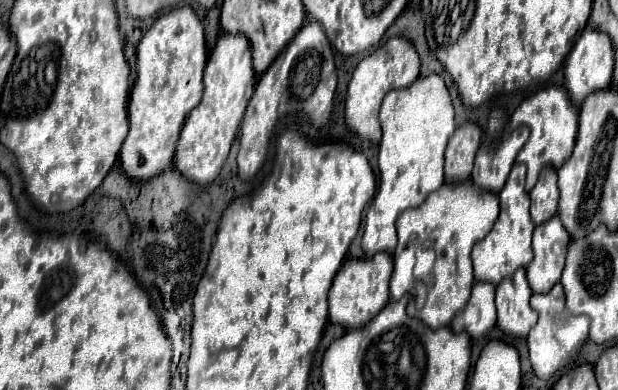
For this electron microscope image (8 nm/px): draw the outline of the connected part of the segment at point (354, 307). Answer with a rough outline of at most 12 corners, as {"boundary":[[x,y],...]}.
{"boundary":[[347,259],[329,291],[329,321],[367,325],[389,301],[393,259]]}

